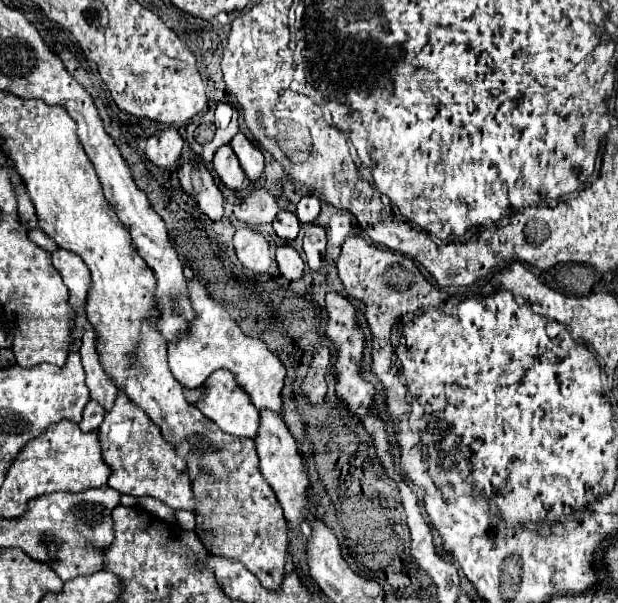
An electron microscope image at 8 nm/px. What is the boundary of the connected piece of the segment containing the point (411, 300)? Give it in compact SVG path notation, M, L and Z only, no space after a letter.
M349 236L341 248L341 256L337 260L337 270L343 286L347 288L347 294L361 300L367 308L367 324L373 334L373 364L371 368L375 374L381 378L383 388L387 390L387 406L389 406L390 416L393 418L404 418L409 409L406 401L407 390L395 366L395 356L393 356L393 346L391 346L391 334L397 330L397 324L401 318L409 312L425 312L427 308L435 306L445 298L445 294L435 288L417 268L417 264L401 256L393 250L377 248L375 244L369 244L361 236Z

